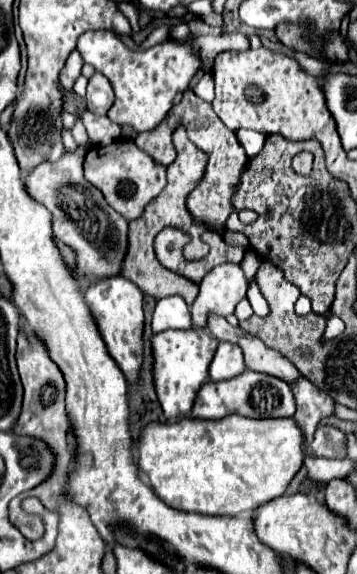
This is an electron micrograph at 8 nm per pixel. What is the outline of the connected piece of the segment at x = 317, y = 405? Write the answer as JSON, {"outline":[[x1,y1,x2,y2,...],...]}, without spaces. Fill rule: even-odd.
{"outline":[[304,377,298,379,296,383,290,383,290,387,294,391,296,405,298,405,294,419,304,431,304,447,306,447,314,437,318,421,334,415,334,399]]}

